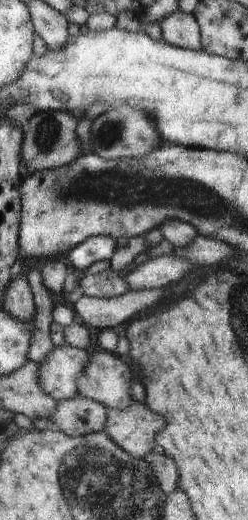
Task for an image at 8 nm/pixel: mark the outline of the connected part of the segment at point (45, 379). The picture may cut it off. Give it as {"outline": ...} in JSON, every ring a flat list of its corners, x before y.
{"outline":[[65,344,53,347,47,359,39,365,39,385,56,401,73,399,79,394,77,379,89,367,89,352]]}

